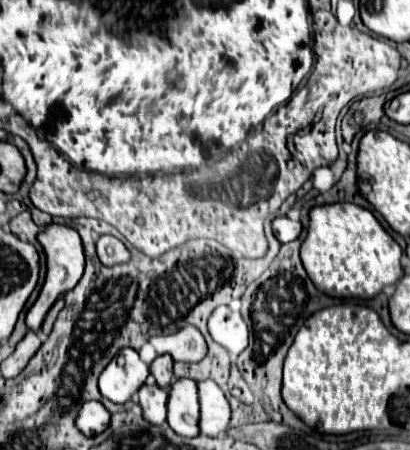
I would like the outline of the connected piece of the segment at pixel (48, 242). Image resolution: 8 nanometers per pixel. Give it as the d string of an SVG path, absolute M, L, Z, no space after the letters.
M50 224L48 230L40 232L38 234L38 242L44 246L44 252L46 252L46 266L48 266L48 272L46 272L46 282L42 286L42 292L38 296L38 300L34 302L34 306L28 310L26 314L26 326L34 332L40 332L42 328L42 322L50 310L50 306L56 302L58 296L62 296L64 292L72 290L78 280L82 278L84 274L84 264L86 264L86 256L84 256L84 246L82 246L82 240L78 236L78 232L74 228L68 228L68 226L60 226L60 224Z

